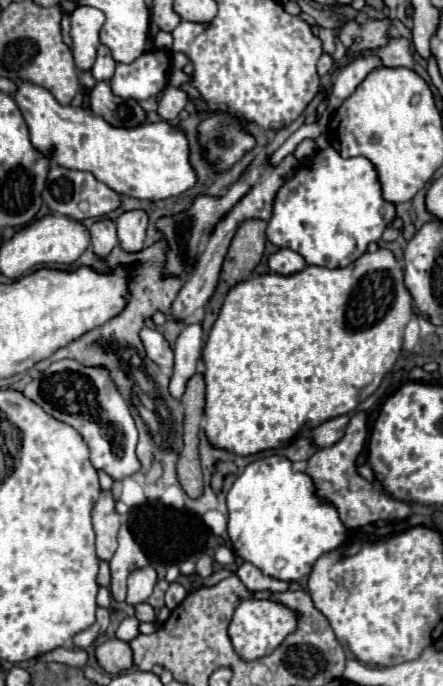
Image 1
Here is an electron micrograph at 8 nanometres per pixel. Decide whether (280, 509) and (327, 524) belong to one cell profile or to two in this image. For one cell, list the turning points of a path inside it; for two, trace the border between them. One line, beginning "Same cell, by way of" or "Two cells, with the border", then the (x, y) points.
Same cell, by way of (304, 510)

